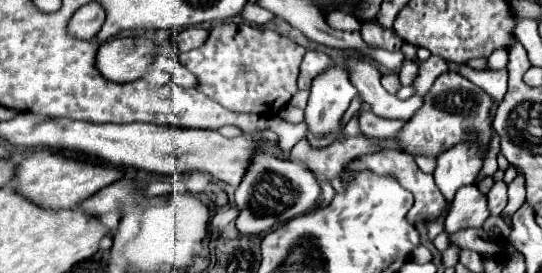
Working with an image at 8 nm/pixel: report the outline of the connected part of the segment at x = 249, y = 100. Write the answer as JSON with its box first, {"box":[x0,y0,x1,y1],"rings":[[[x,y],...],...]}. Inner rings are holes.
{"box":[180,21,304,113],"rings":[[[224,21],[210,29],[202,47],[184,55],[180,53],[180,63],[198,77],[200,91],[222,107],[236,113],[278,113],[296,95],[296,79],[304,53],[304,47],[276,31],[248,25],[244,21]],[[208,71],[216,71],[212,73],[212,79],[206,79]]]}

